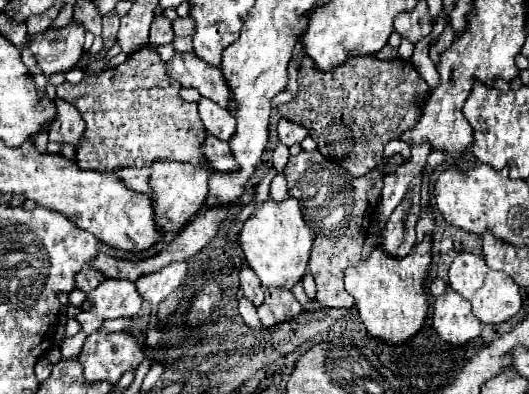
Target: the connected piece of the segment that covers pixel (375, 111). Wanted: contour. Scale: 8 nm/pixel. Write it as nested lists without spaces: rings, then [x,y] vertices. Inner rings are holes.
[[[375,55],[349,57],[331,71],[315,69],[310,57],[299,65],[299,89],[295,97],[279,107],[279,113],[309,129],[323,157],[345,167],[353,177],[361,177],[383,161],[387,141],[399,137],[419,121],[419,109],[427,97],[429,85],[405,59],[377,59]]]

